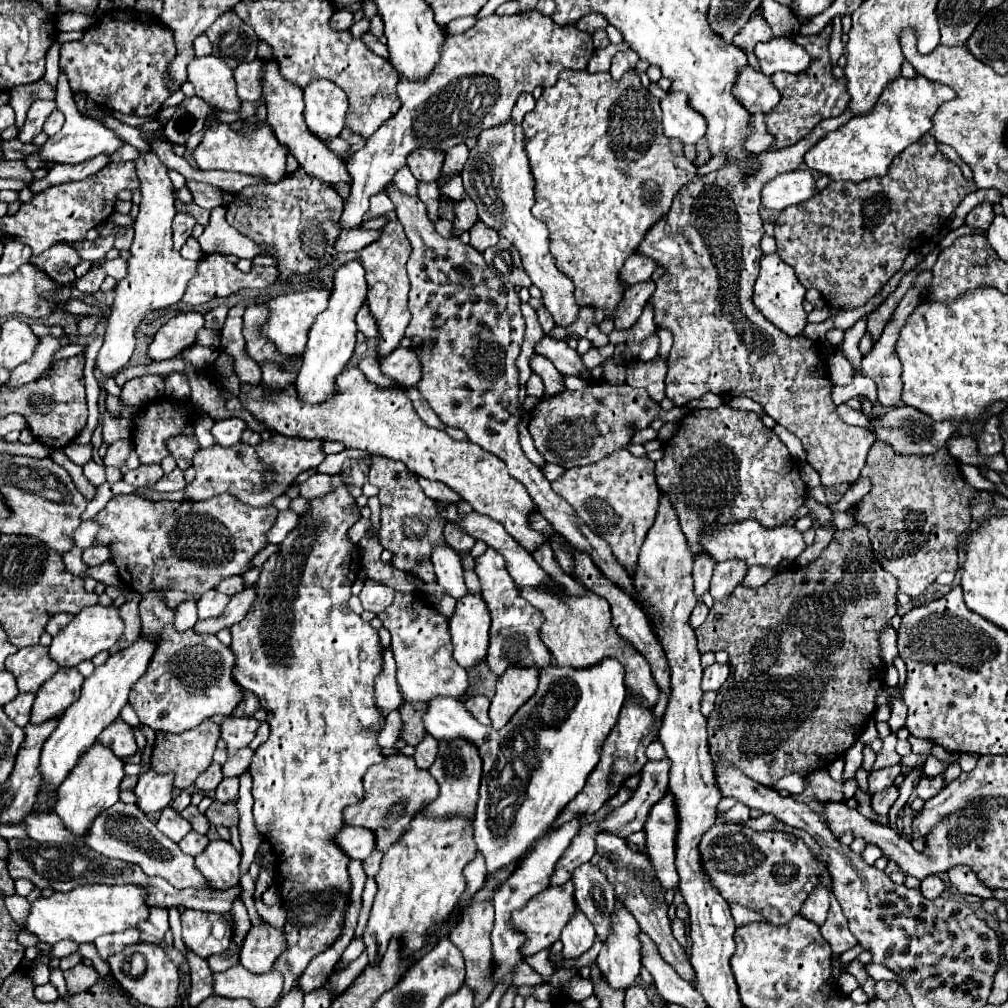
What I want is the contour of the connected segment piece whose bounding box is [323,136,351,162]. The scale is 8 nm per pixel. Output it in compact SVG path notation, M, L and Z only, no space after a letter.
M337 136L337 138L327 138L327 140L323 140L325 144L327 144L327 148L329 150L333 150L343 162L347 162L351 156L349 156L349 150L351 150L351 146L349 146L349 142L345 142L341 136Z

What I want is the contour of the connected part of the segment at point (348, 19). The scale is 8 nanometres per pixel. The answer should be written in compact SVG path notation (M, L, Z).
M337 10L331 18L331 26L335 30L349 30L353 26L353 12L349 10Z

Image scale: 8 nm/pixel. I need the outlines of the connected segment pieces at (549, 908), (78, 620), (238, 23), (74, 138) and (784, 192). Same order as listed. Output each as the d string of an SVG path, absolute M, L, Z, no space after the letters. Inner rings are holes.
M567 882L563 886L551 886L551 888L543 890L543 892L539 892L535 898L531 898L521 910L515 910L511 914L509 926L527 936L527 942L521 948L523 956L527 958L531 954L537 954L539 950L551 948L551 944L559 940L559 934L561 934L563 926L567 924L567 918L571 918L573 910L575 910L575 900L573 900L571 882Z
M91 606L83 608L79 616L75 616L69 626L61 628L57 636L53 636L53 642L49 646L49 656L59 664L59 668L73 668L83 660L91 660L95 654L109 650L119 636L123 634L123 620L117 614L117 606Z
M233 10L221 14L205 32L213 46L213 56L221 58L229 68L257 58L259 38Z
M63 70L59 72L59 84L57 84L57 108L65 114L65 126L61 128L59 134L55 134L55 138L47 140L37 152L29 154L23 158L25 166L29 170L37 170L37 168L43 168L45 164L77 164L77 162L83 162L87 158L93 158L97 154L113 154L119 146L121 146L121 138L111 132L109 128L105 128L101 122L97 120L89 120L89 118L83 118L75 106L75 100L71 98L71 90L69 90L69 80L67 76L63 74Z
M793 170L769 180L761 190L761 204L771 210L785 210L815 194L815 180L809 170Z

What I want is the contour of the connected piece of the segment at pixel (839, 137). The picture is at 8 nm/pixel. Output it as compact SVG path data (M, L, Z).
M923 76L915 78L897 78L893 80L873 110L867 114L853 116L847 124L823 136L807 154L805 164L809 170L829 176L831 180L849 180L861 182L873 176L885 176L891 160L903 152L909 144L917 142L931 128L931 116L937 112L939 104L955 98L955 92L949 86L931 82Z

